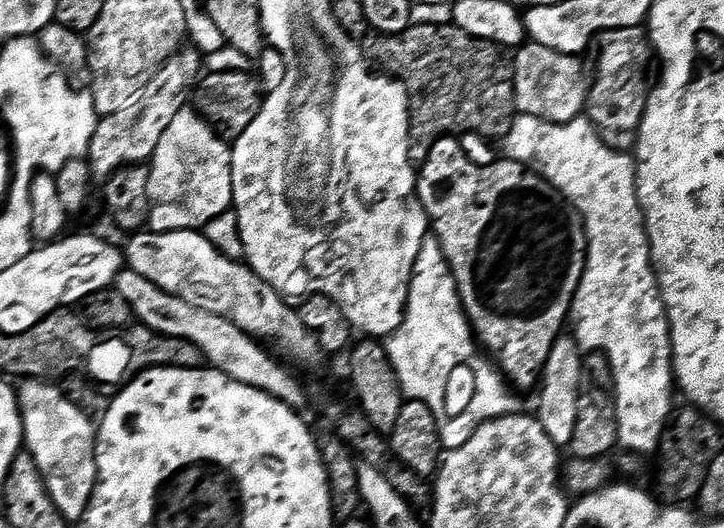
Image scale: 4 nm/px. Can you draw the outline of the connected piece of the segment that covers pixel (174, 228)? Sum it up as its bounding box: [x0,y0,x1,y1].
[147,107,232,232]

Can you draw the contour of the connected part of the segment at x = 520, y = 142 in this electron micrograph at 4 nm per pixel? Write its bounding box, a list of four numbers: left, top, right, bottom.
[503,114,674,450]

